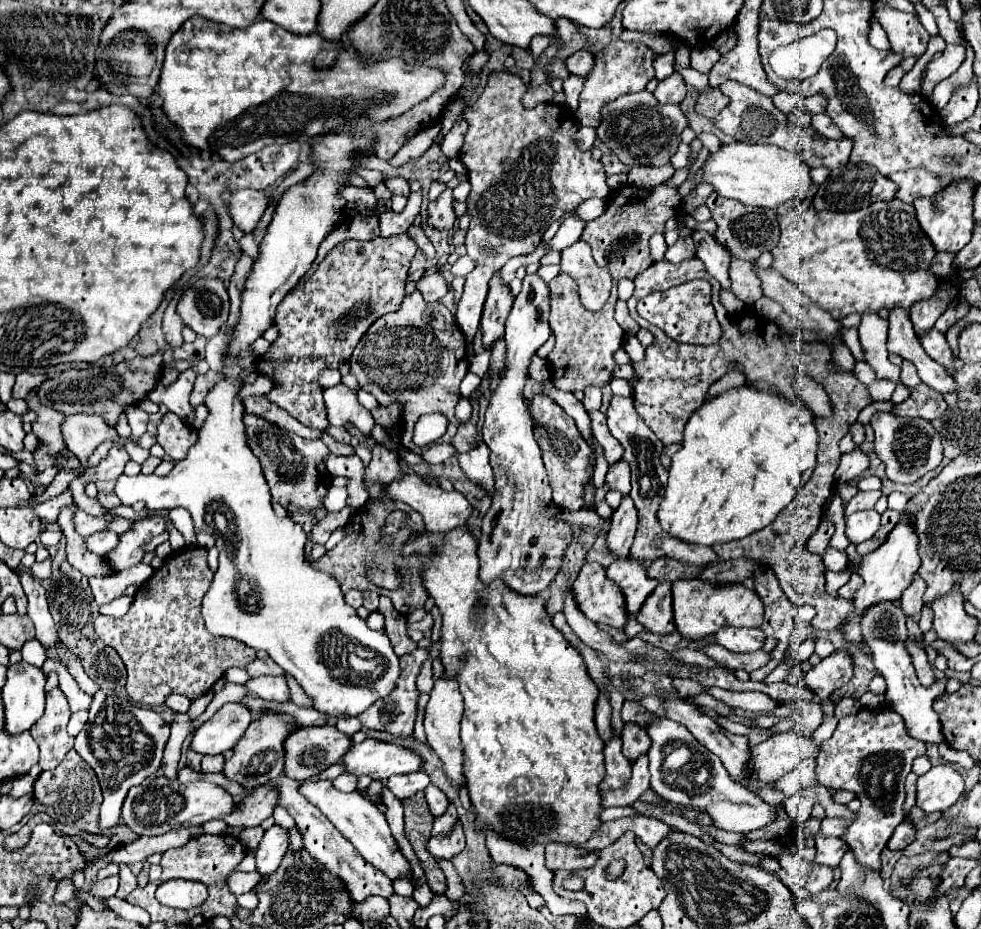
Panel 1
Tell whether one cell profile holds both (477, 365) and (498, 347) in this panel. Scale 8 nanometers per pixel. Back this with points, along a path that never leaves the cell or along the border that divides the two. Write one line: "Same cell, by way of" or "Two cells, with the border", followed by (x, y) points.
Two cells, with the border (488, 373), (489, 366), (491, 365), (491, 354), (493, 353), (492, 349)

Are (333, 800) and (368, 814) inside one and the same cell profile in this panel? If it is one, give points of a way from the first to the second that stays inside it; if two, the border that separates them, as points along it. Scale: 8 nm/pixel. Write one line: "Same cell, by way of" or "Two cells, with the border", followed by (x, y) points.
Same cell, by way of (368, 813)

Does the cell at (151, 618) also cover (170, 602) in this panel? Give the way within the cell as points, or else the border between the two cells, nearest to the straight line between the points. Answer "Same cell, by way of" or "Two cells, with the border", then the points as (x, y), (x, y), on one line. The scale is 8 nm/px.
Same cell, by way of (161, 609)

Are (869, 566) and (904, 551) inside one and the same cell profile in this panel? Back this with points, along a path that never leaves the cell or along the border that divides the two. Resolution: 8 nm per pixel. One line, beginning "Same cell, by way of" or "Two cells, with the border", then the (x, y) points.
Same cell, by way of (897, 549)

